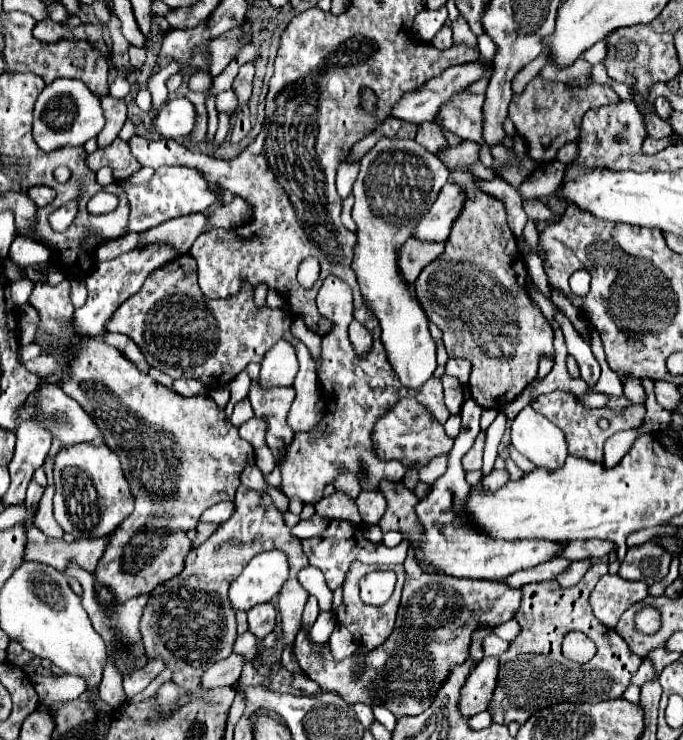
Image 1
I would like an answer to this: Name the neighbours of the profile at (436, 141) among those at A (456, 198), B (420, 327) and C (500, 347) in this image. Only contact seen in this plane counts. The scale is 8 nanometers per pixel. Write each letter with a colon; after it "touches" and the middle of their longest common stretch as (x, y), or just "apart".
A: apart
B: touches (424, 146)
C: touches (439, 148)

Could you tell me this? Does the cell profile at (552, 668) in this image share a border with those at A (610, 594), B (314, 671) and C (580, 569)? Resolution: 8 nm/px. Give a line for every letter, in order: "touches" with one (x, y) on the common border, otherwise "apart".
A: touches (591, 606)
B: touches (519, 602)
C: touches (577, 582)

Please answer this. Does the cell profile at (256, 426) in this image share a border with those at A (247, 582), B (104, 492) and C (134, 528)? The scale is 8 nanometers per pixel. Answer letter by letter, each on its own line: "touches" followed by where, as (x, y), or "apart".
A: apart
B: apart
C: touches (245, 440)

